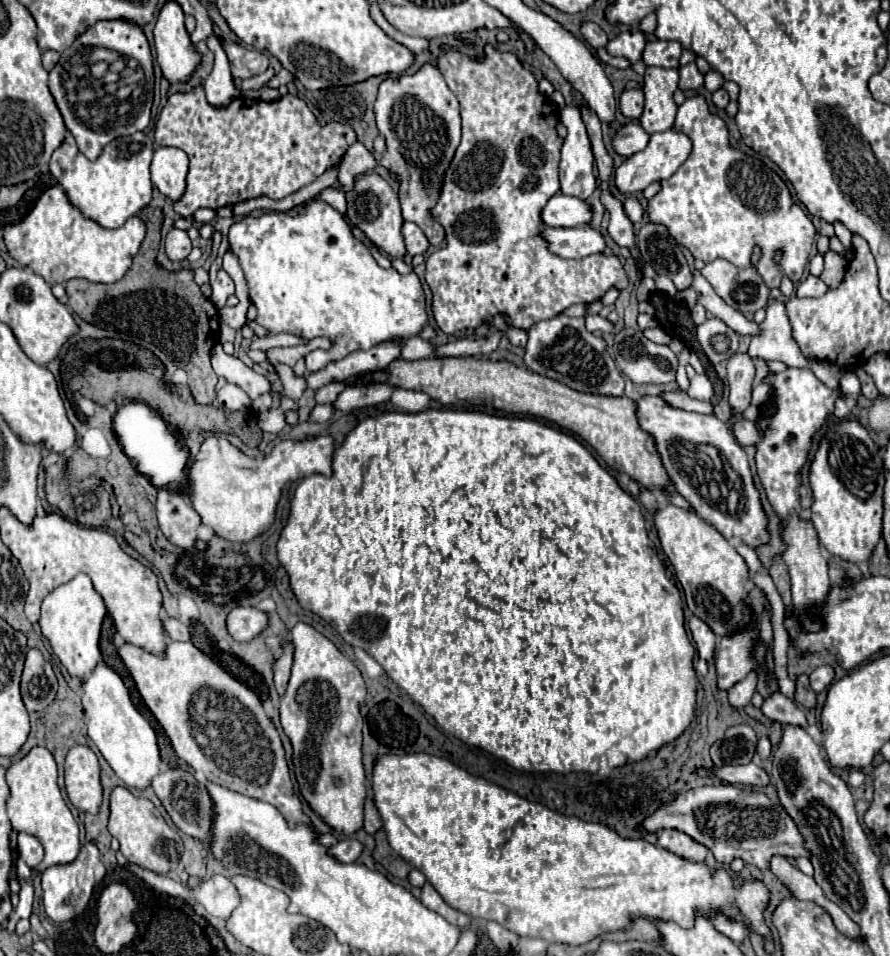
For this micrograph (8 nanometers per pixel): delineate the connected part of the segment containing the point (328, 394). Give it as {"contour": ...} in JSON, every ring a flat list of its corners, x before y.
{"contour":[[332,382,332,384,326,384,324,388,318,388,316,390,316,400,318,402,324,402,324,404,332,404,338,396,340,390,344,390,346,384,338,384,338,382]]}

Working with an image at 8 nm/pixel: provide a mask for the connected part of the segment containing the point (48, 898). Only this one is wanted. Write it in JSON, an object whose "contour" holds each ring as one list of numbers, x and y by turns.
{"contour":[[86,840,74,862,56,864,42,872,42,900,44,900,44,908,46,908,46,914,50,920,66,922,84,912,84,908,90,902,92,892,94,892,94,884,96,884,94,870,96,870,98,862,100,862,100,852,98,852,96,842]]}

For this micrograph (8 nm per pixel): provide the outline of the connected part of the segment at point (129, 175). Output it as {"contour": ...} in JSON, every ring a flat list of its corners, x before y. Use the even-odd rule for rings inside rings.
{"contour":[[66,132,64,144,56,148,50,158,50,174,62,186,70,204,76,206,86,218,98,222,102,228,120,228,130,216,138,214,152,200,150,182,152,140,144,132,122,136,106,144,98,160,88,160,76,146,70,132]]}

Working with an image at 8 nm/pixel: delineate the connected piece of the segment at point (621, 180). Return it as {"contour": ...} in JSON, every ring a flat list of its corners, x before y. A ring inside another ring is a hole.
{"contour":[[666,130,666,132,658,132,650,136,648,146,642,152,632,154,630,158,626,158,616,170,614,170,614,186,622,192,622,194,636,194,642,192,646,186,650,186,652,182,660,182,670,178,688,158,692,146,690,146,690,138,686,134,674,132,674,130]]}

